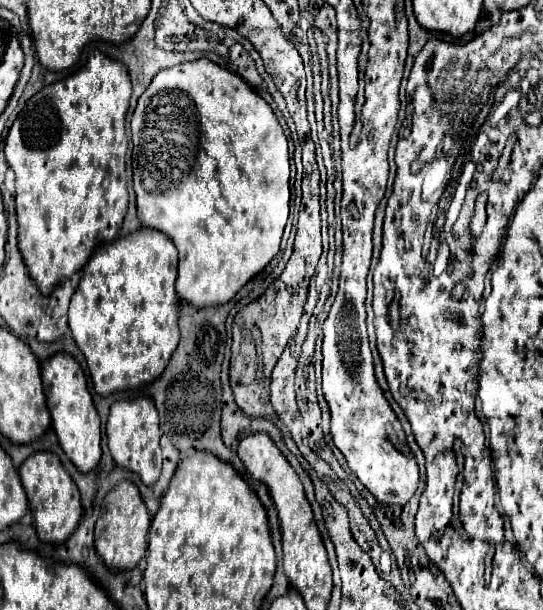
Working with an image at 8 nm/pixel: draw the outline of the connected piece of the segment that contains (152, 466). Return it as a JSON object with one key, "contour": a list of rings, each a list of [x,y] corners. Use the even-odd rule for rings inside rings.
{"contour":[[[137,396],[133,400],[117,400],[109,410],[107,438],[109,438],[109,452],[117,466],[137,472],[147,486],[153,486],[157,482],[161,474],[161,448],[159,448],[161,432],[159,432],[159,416],[149,396]]]}

